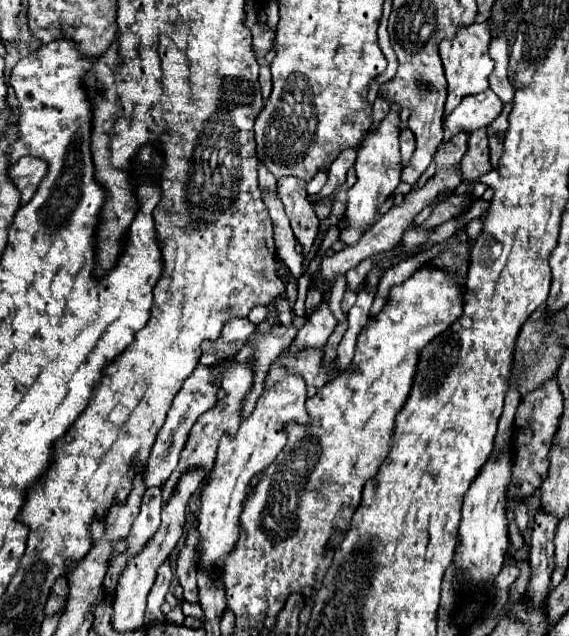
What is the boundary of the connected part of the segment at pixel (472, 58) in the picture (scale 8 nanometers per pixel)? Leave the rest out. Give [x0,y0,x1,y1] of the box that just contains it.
[440,23,494,119]

